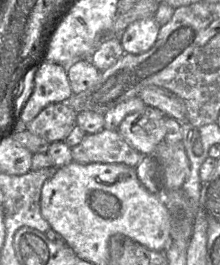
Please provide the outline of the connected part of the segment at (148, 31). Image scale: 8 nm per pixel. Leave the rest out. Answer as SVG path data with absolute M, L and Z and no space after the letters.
M154 17L131 23L119 37L125 53L139 55L150 50L157 40L159 29Z

